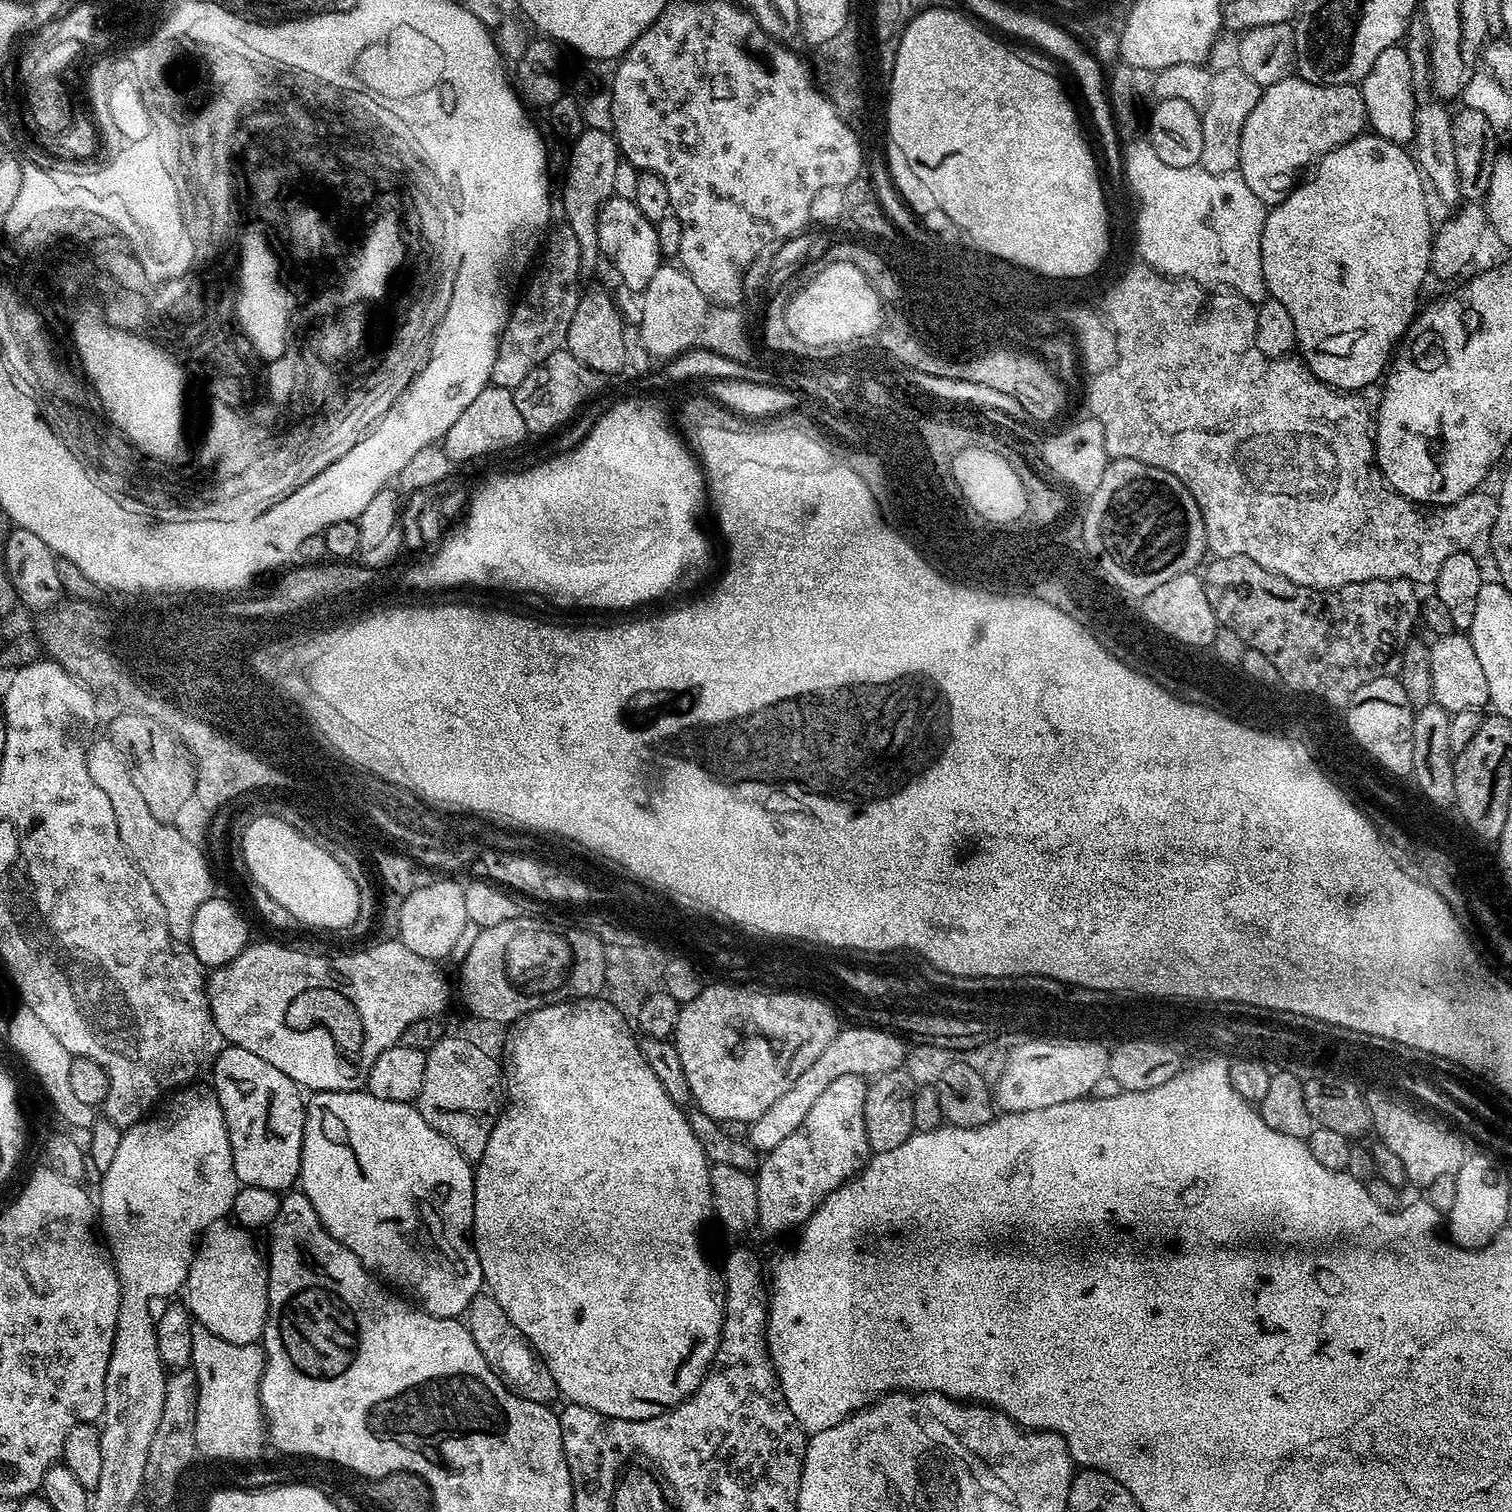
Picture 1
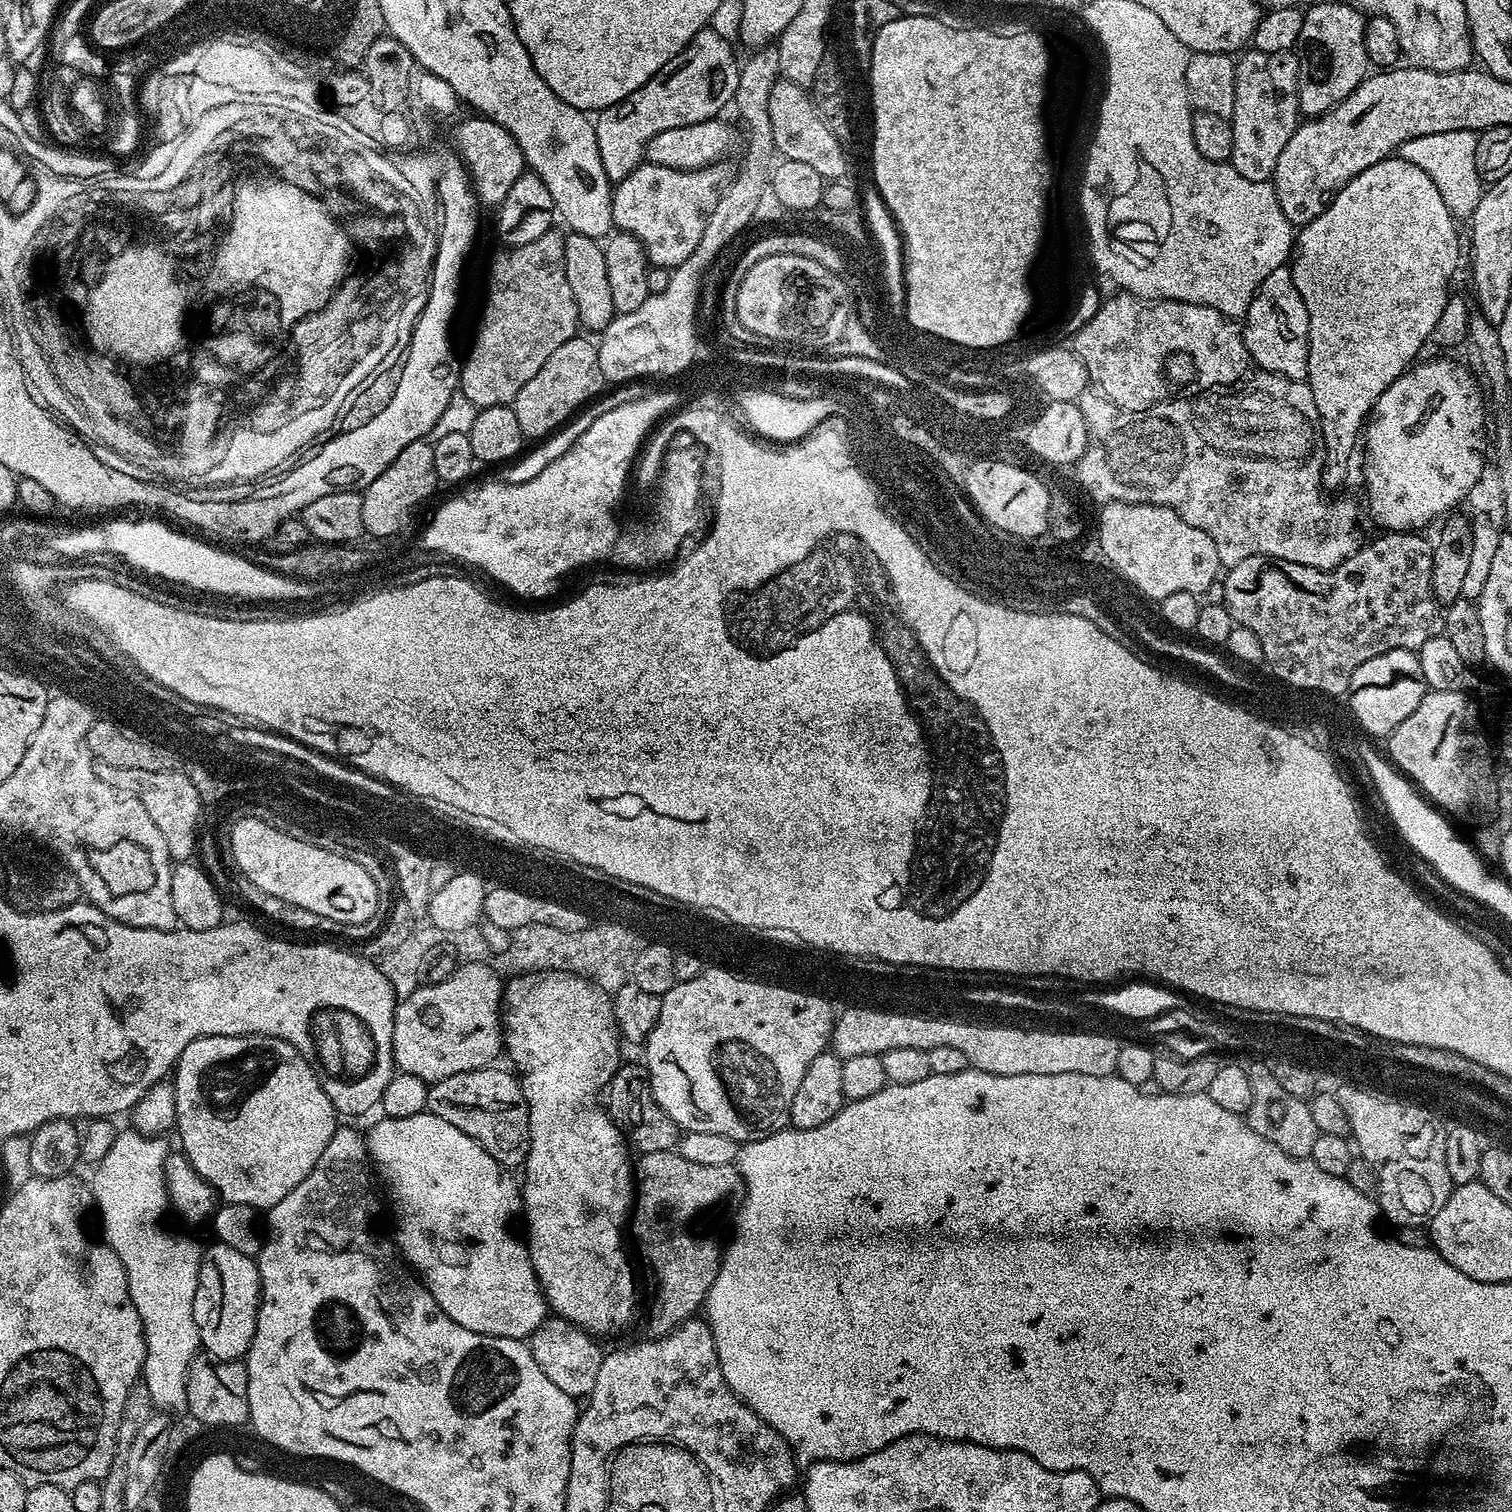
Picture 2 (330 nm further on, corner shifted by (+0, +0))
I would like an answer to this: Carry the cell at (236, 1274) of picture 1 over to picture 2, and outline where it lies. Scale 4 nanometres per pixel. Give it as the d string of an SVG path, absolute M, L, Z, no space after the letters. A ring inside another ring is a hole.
M212 1242L200 1258L198 1286L194 1294L194 1322L200 1328L203 1351L217 1360L247 1357L256 1333L260 1309L260 1265L253 1257L238 1254L230 1246Z

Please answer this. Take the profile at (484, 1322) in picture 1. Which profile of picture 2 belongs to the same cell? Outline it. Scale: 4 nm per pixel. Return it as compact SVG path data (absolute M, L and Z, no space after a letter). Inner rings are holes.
M559 1318L545 1319L531 1334L530 1347L534 1354L534 1362L542 1366L542 1374L562 1390L562 1394L573 1398L587 1397L594 1390L594 1381L598 1379L598 1366L603 1362L605 1353L600 1352L589 1333L571 1324L569 1320Z

